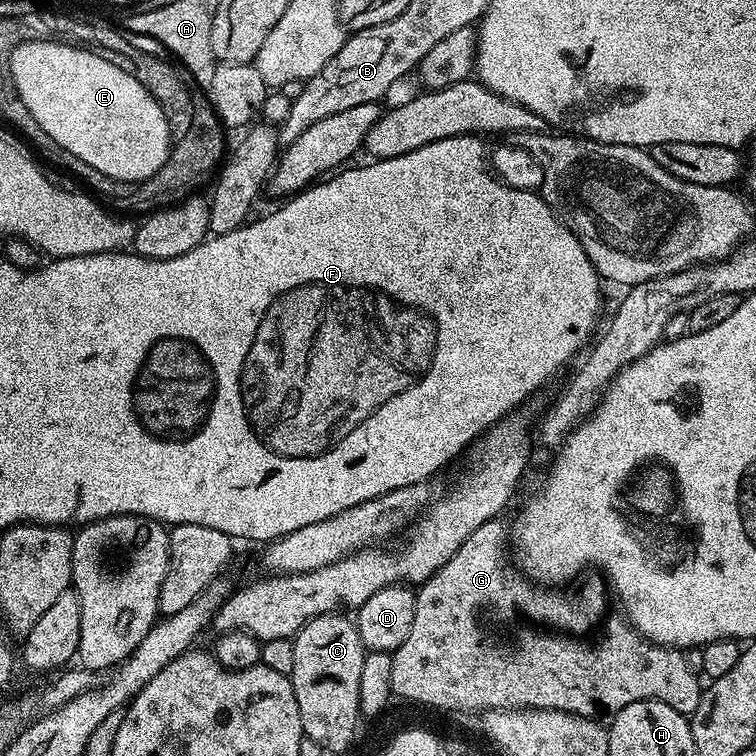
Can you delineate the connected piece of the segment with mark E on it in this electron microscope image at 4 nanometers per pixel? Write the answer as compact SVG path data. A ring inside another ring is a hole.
M56 38L17 44L12 50L10 70L12 71L14 86L18 90L22 102L26 102L26 110L30 110L30 114L34 114L34 122L38 122L38 126L42 126L42 130L46 134L50 134L50 138L54 138L54 142L58 142L58 146L62 150L70 150L70 154L74 154L76 160L86 162L88 166L100 170L102 174L109 175L112 179L118 179L133 186L138 185L142 180L150 179L167 162L173 146L171 128L166 120L166 114L163 113L163 107L147 92L146 87L142 86L142 82L136 77L135 71L110 62L107 55L101 54L91 47L77 46L72 42L61 42Z

